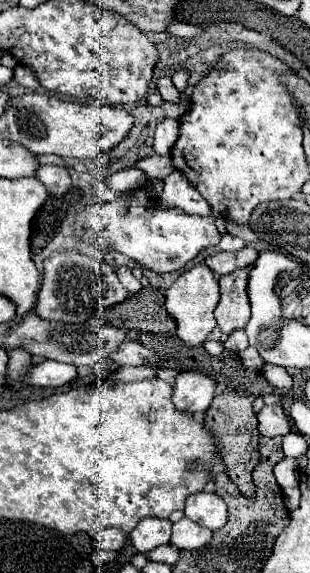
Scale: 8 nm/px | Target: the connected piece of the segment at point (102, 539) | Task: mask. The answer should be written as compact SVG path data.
M105 528L96 533L93 540L93 548L98 550L119 550L125 542L125 532L117 528Z

